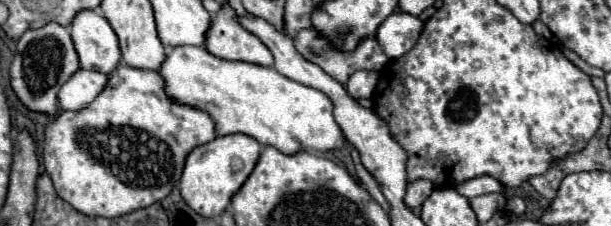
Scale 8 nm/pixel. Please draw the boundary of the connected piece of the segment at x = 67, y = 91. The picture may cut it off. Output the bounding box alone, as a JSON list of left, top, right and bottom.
[59,69,107,111]

